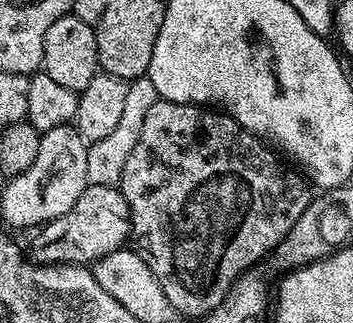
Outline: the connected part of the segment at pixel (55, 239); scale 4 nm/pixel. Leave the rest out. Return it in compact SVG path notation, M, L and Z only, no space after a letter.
M89 184L80 192L80 200L64 212L64 216L56 216L56 220L47 222L37 231L34 238L33 261L40 266L56 264L93 264L99 258L108 256L108 252L116 252L127 245L130 233L130 209L128 200L124 200L118 186Z

